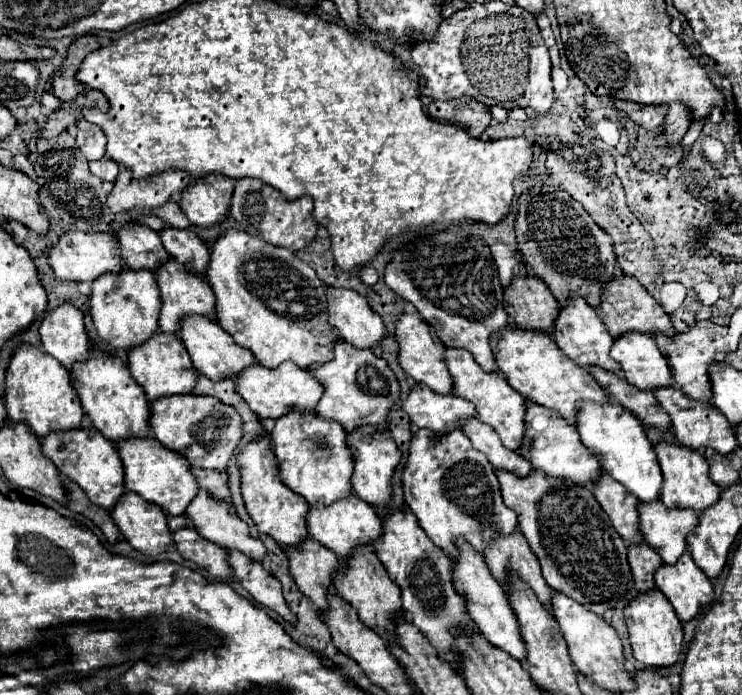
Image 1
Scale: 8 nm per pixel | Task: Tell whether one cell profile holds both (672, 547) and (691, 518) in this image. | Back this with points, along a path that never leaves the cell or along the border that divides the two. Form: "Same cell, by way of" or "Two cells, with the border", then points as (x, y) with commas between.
Same cell, by way of (667, 533)

